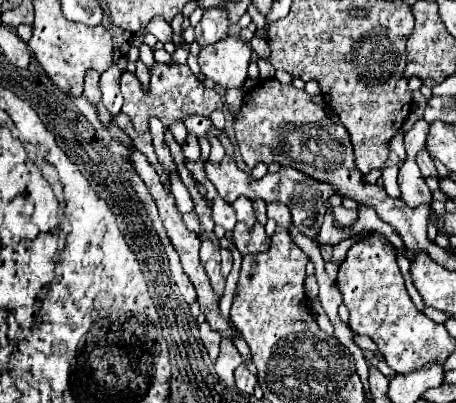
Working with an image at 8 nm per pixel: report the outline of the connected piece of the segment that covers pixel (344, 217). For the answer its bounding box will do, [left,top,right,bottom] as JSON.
[332,206,358,226]

